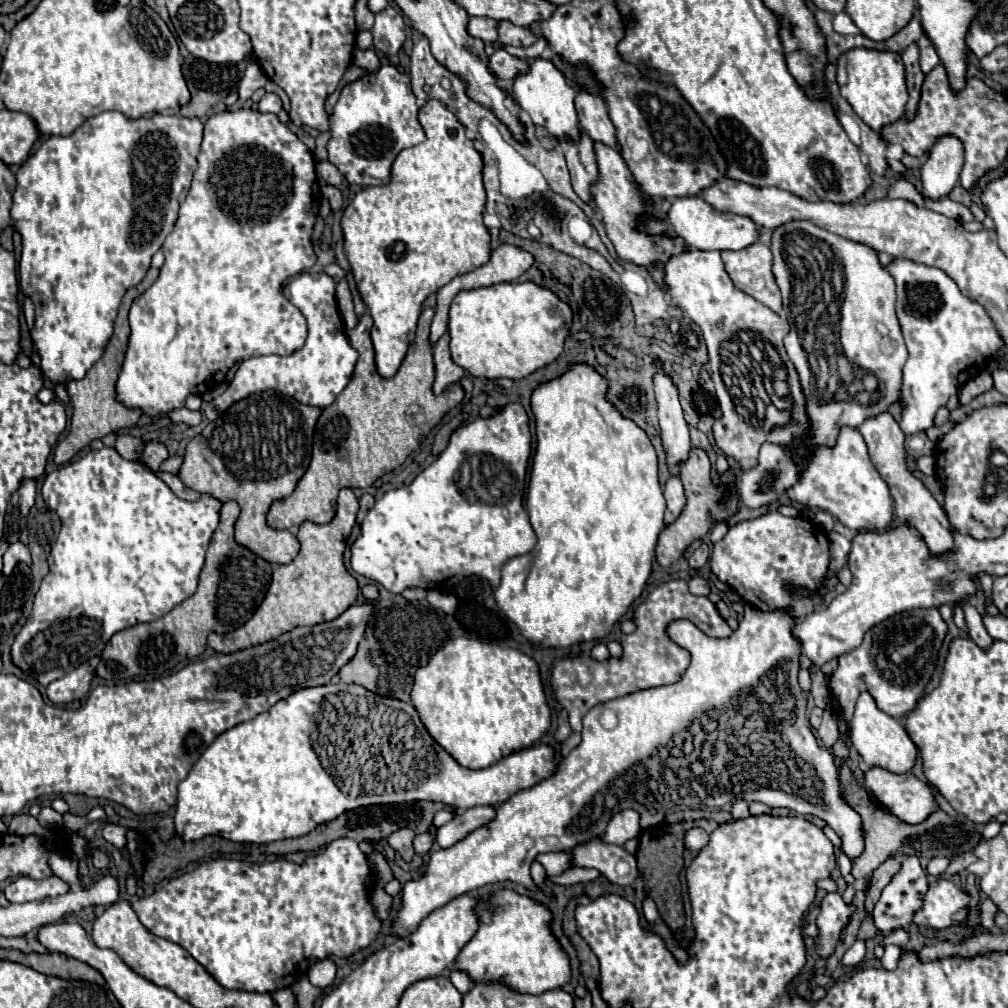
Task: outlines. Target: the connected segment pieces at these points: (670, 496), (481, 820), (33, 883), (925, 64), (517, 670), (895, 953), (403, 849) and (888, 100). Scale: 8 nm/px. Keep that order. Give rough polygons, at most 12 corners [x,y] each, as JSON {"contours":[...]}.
{"contours":[[[669,478],[663,496],[667,500],[665,524],[679,518],[685,506],[683,484]],[[491,806],[469,808],[437,830],[437,844],[449,848],[495,818]],[[17,876],[3,892],[9,902],[67,894],[57,876]],[[931,44],[921,48],[921,70],[929,74],[941,60]],[[476,636],[415,672],[411,702],[465,768],[551,726],[537,662]],[[887,945],[881,965],[887,970],[898,964],[902,950]],[[401,828],[389,836],[389,844],[411,862],[415,856],[409,828]],[[853,48],[837,62],[841,96],[875,132],[909,100],[895,52]]]}

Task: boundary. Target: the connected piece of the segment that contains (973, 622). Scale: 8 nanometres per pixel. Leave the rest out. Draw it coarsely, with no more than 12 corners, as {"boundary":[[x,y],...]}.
{"boundary":[[961,602],[971,640],[991,644],[981,614],[971,604]]}

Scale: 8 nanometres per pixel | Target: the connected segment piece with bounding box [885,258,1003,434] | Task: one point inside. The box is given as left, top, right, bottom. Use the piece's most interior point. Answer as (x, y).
(949, 337)

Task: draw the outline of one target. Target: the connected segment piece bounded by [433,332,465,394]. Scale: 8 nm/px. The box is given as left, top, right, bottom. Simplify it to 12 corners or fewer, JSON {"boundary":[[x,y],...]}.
{"boundary":[[449,334],[435,342],[435,384],[441,394],[465,370],[451,360]]}

